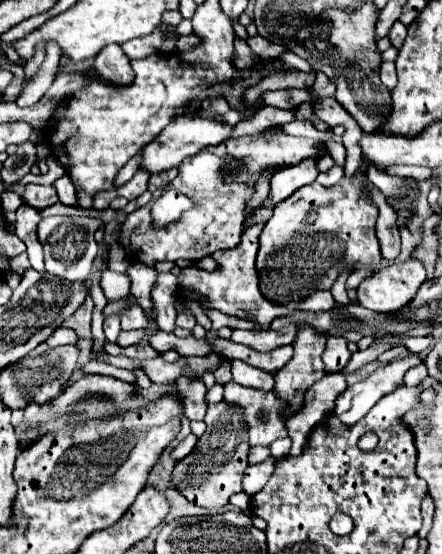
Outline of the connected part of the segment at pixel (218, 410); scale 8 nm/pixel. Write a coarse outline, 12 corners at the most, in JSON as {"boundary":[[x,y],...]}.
{"boundary":[[207,409],[207,431],[171,483],[213,509],[243,491],[249,437],[241,409]]}

